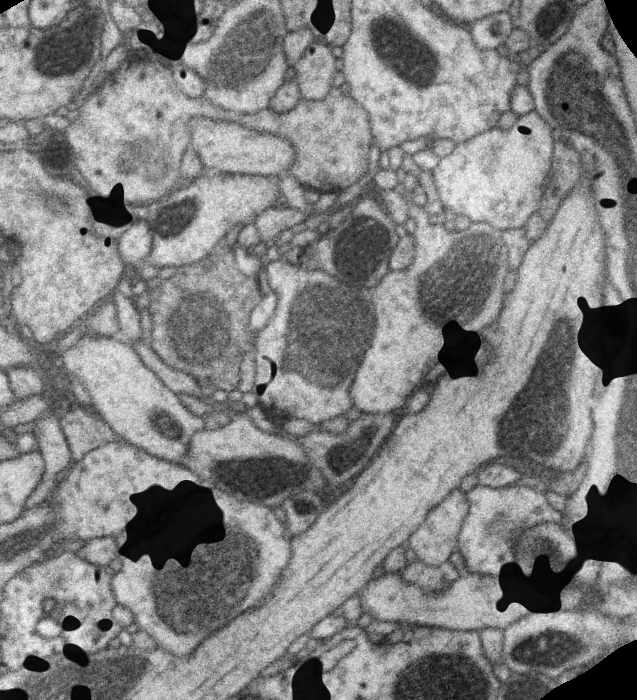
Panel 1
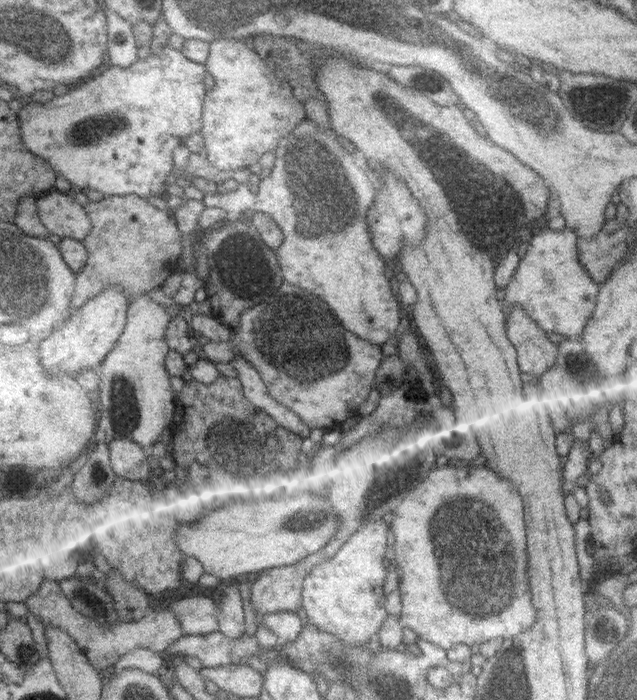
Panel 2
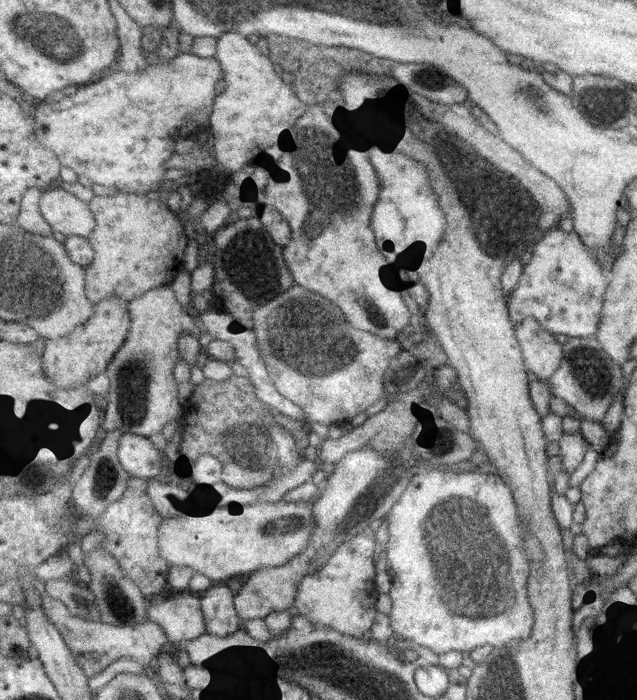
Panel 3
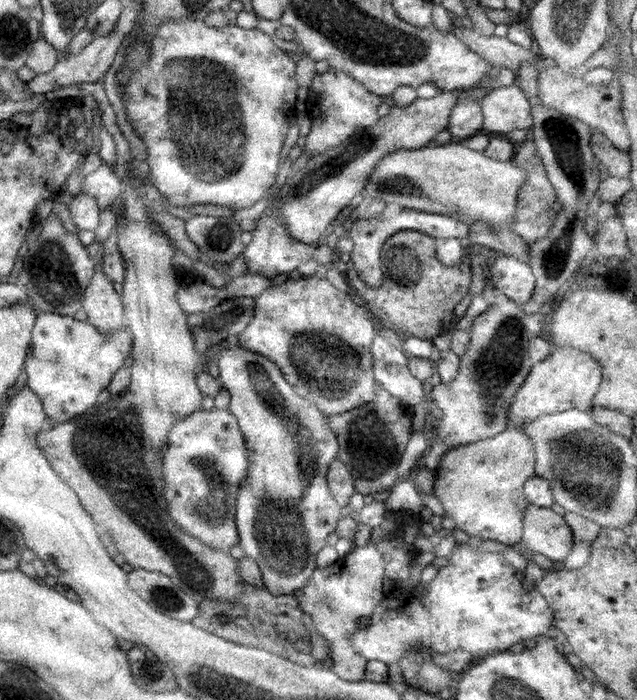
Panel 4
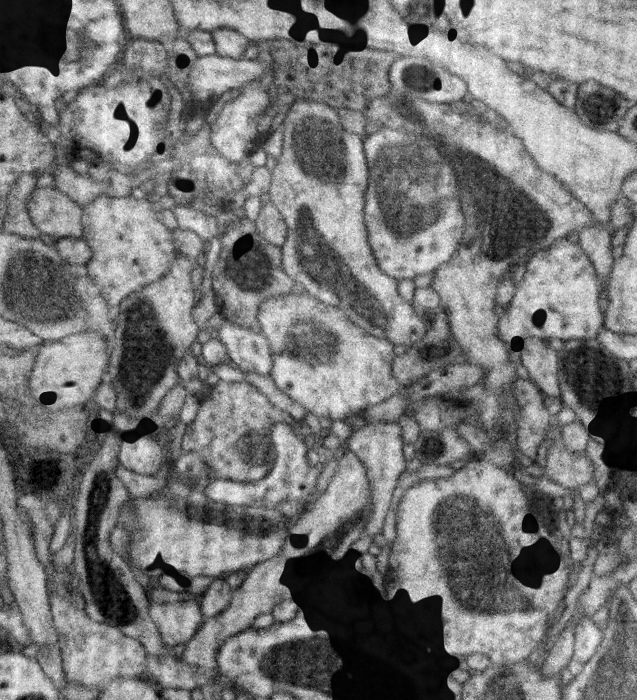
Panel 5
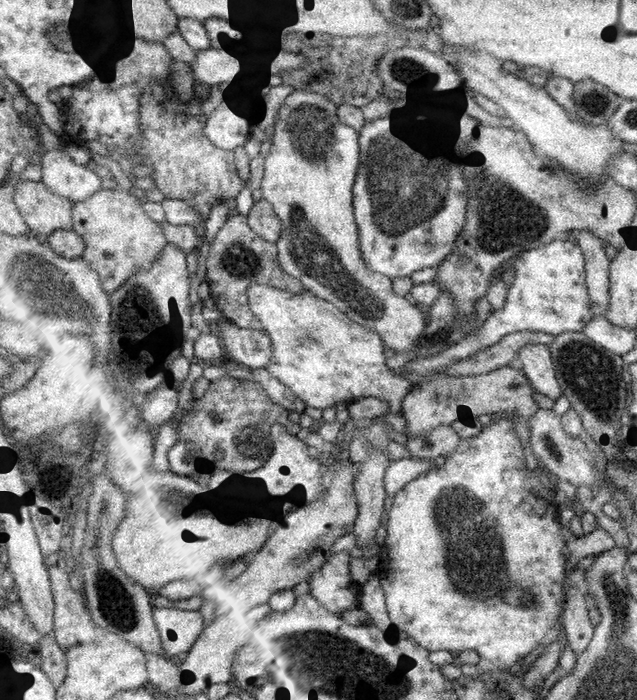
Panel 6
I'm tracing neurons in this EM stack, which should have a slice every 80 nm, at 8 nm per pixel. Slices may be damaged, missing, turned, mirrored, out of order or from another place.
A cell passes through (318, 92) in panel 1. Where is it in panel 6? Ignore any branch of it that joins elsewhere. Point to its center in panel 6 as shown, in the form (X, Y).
(43, 212)

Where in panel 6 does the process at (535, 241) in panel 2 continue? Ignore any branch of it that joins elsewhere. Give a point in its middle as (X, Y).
(548, 295)

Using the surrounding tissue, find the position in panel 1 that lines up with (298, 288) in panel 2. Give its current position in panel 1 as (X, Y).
(369, 307)

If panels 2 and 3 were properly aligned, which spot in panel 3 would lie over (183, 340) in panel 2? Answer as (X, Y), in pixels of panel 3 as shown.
(191, 337)

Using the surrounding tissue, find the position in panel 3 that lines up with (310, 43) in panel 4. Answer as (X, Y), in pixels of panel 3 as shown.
(382, 651)

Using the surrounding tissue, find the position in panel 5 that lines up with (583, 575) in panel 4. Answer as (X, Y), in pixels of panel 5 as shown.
(18, 176)

